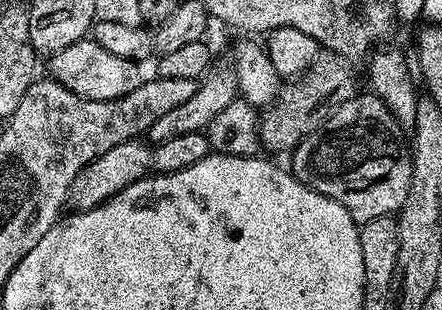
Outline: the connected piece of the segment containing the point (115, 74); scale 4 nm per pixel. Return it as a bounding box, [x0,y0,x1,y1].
[49,36,144,100]

